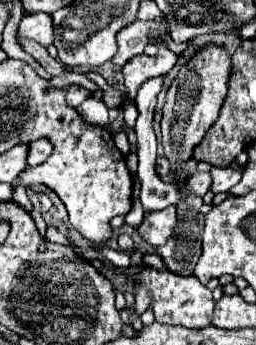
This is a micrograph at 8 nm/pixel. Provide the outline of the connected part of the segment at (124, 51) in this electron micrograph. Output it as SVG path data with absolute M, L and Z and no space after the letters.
M133 21L131 25L127 25L125 29L121 29L117 33L117 43L119 43L119 51L115 53L115 57L111 59L111 63L115 65L125 65L131 57L141 55L143 49L149 43L157 43L163 45L163 41L159 39L159 33L167 33L163 23L157 21Z

